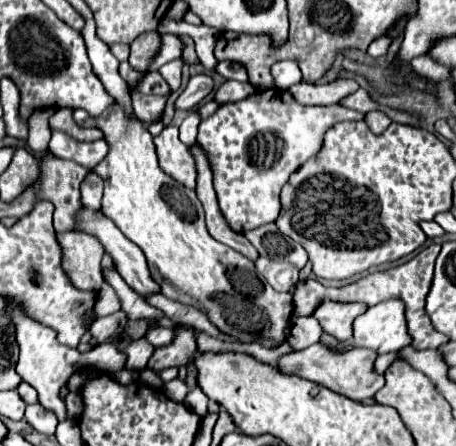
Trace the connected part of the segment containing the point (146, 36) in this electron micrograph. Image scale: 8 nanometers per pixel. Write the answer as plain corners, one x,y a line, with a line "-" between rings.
147,31
141,33
131,45
131,55
129,55
129,63
135,71
147,73
153,57
157,55
159,47
161,47
161,35
157,31

